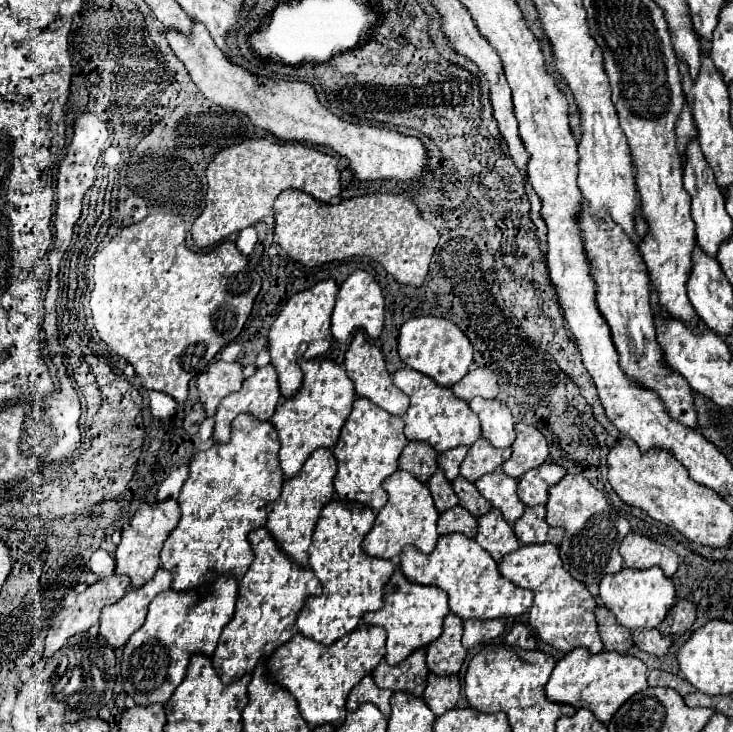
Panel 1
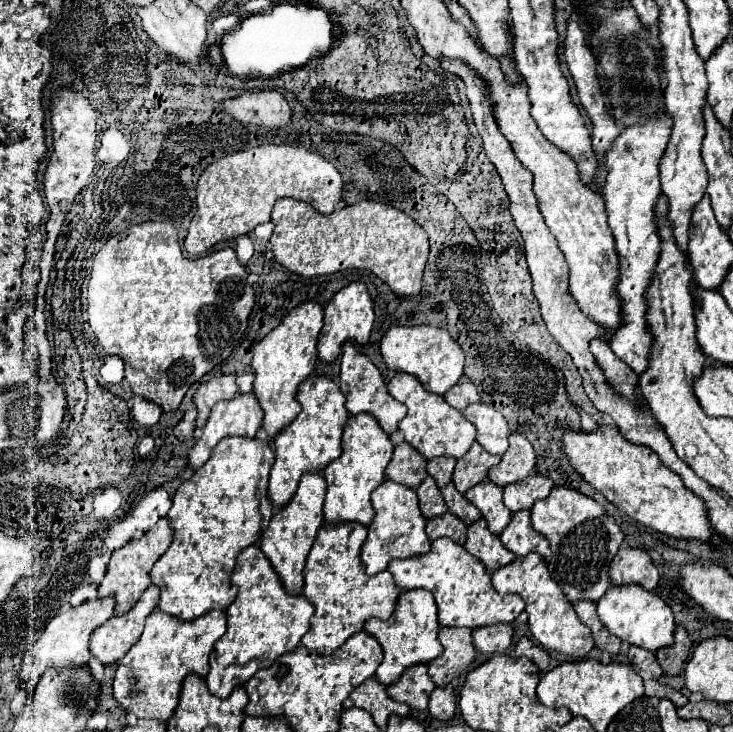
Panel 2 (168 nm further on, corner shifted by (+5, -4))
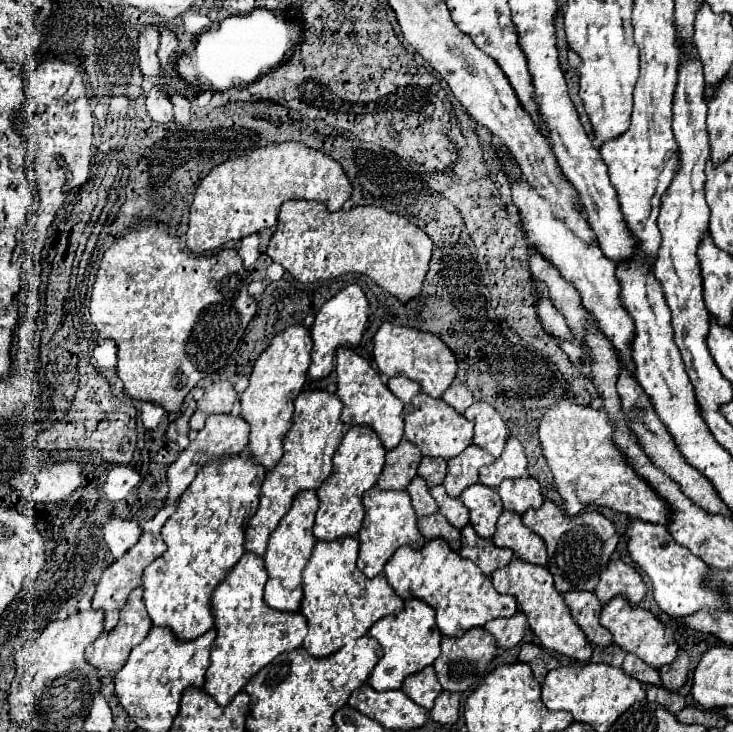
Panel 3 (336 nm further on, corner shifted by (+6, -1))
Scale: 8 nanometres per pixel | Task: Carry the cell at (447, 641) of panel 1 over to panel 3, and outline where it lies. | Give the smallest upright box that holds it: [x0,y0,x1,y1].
[434,628,496,692]

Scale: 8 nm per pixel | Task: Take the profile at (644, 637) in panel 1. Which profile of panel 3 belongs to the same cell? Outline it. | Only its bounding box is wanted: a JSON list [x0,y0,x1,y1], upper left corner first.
[622,654,662,684]

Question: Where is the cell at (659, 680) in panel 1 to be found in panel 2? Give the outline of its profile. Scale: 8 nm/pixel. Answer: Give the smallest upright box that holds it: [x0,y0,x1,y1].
[645,679,687,707]

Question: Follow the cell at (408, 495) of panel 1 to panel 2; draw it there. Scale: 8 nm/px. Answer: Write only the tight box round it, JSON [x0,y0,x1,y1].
[361,479,431,575]

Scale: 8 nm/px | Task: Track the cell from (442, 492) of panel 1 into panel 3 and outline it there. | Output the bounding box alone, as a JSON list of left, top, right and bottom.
[406,476,438,518]

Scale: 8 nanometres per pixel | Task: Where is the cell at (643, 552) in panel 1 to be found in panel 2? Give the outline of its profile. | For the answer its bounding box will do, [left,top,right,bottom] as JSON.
[609,545,659,591]

